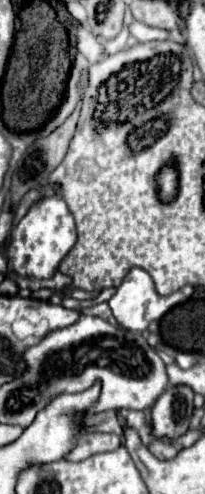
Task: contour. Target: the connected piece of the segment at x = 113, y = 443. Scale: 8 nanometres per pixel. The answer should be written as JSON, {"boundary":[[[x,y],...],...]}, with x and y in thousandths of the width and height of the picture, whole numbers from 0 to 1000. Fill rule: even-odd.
{"boundary":[[[439,874],[439,879],[400,879],[371,895],[371,907],[322,923],[351,935],[390,935],[439,927],[449,919],[488,919],[488,915],[546,915],[585,903],[585,883],[566,879],[507,879],[507,874]]]}

